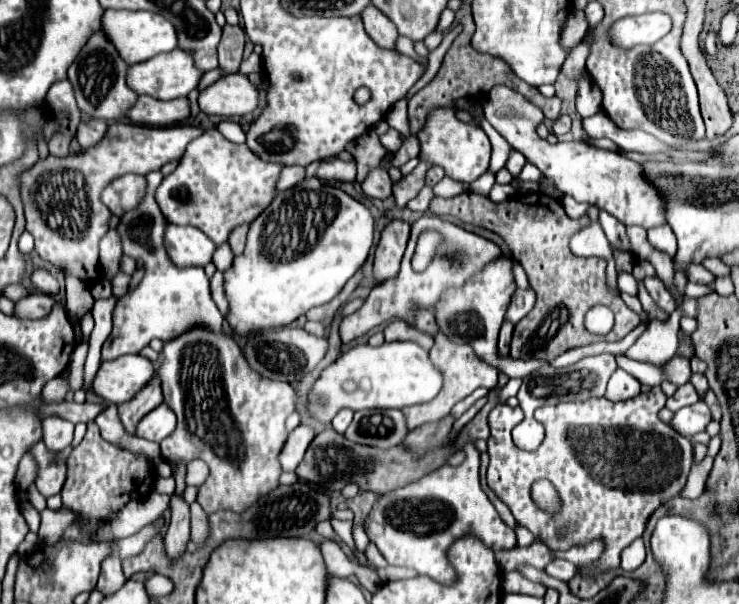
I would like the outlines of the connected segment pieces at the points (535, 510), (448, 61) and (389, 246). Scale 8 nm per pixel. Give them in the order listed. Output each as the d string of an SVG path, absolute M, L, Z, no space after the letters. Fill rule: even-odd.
M653 387L649 393L639 393L633 399L617 401L617 403L603 397L603 399L587 399L587 401L539 407L533 417L545 427L545 439L535 451L521 451L519 447L515 447L511 439L513 427L523 421L521 407L509 407L507 403L497 405L489 413L491 437L487 439L487 453L491 459L487 467L487 485L511 509L513 517L551 549L567 551L573 545L589 543L599 535L605 537L607 549L601 555L601 559L581 567L577 573L595 571L595 569L599 571L615 569L619 567L621 551L643 533L645 521L651 517L651 513L663 503L667 503L671 497L677 497L677 493L685 487L687 475L693 465L691 441L657 417L659 409L665 407L665 399L667 397L663 395L661 387ZM537 479L549 479L557 487L563 499L561 515L551 517L531 501L531 485ZM561 527L565 527L565 535L559 535Z
M467 15L463 19L463 31L455 37L453 45L449 47L449 51L445 53L445 59L441 63L441 69L437 71L437 75L433 77L433 81L429 81L421 91L417 91L411 99L409 99L409 129L411 133L415 135L423 125L425 125L425 117L427 113L433 109L433 107L453 107L453 101L459 99L459 97L471 97L471 95L479 95L481 93L487 93L493 85L507 85L511 89L515 89L517 93L521 93L527 101L531 101L533 105L537 105L545 117L549 119L557 119L559 117L559 109L561 109L561 101L555 97L555 99L543 99L543 95L537 91L535 87L531 87L521 81L519 77L515 77L511 73L511 67L503 61L503 59L497 59L497 57L491 57L491 55L483 55L483 53L477 53L473 47L471 47L471 33L473 33L473 19L469 19L471 15Z
M393 219L381 231L381 239L377 243L373 259L373 275L377 285L393 279L399 273L399 263L403 259L409 241L409 229L411 225L407 221Z

